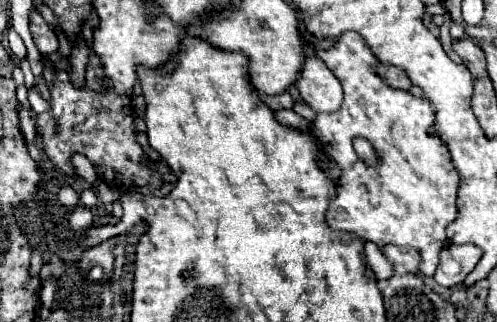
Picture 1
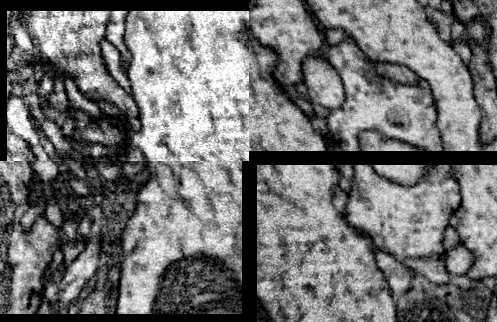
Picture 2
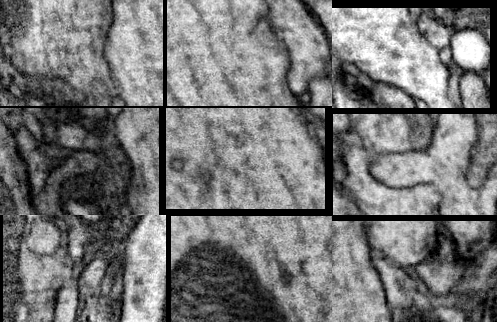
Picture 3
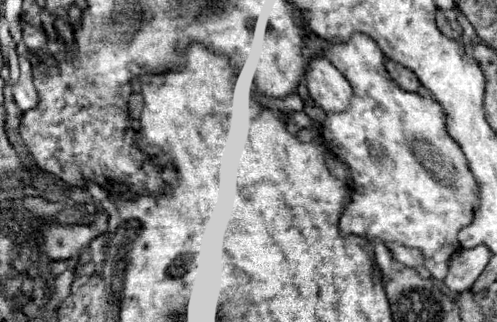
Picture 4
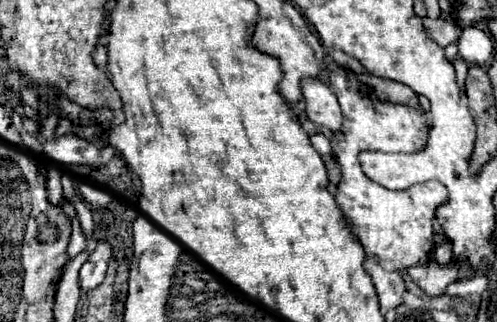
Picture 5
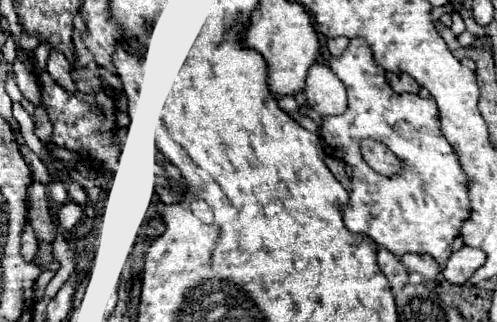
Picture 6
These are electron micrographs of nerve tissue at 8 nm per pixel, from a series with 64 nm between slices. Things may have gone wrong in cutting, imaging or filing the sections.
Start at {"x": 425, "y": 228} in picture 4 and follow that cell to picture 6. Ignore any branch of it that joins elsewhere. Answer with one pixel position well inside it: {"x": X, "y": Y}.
{"x": 422, "y": 215}

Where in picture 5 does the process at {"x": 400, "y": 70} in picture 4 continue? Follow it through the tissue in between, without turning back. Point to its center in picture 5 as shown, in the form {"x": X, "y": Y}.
{"x": 390, "y": 92}

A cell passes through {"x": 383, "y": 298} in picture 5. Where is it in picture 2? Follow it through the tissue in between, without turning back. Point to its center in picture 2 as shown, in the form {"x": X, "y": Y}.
{"x": 400, "y": 278}

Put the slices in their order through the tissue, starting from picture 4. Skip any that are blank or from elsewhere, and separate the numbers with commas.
4, 1, 6, 2, 5, 3

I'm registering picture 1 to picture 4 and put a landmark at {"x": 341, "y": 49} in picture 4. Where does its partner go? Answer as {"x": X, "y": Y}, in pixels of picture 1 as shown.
{"x": 332, "y": 47}

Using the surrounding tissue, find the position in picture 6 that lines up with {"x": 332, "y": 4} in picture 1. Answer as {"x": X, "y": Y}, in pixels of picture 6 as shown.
{"x": 340, "y": 7}

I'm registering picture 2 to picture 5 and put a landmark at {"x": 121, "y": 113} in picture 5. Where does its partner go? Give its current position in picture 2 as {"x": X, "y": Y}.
{"x": 133, "y": 116}

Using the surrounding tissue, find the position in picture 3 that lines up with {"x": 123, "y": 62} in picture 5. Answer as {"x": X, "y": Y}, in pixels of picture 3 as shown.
{"x": 124, "y": 53}

